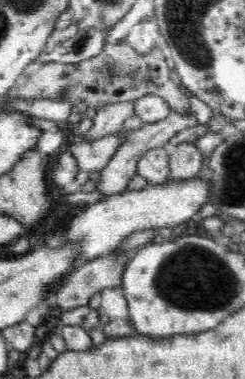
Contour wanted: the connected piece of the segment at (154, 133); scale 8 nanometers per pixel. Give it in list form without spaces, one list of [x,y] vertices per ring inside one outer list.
[[[170,111],[169,115],[161,121],[143,124],[141,128],[137,127],[136,130],[130,130],[127,139],[117,148],[117,151],[109,160],[109,163],[99,172],[101,176],[100,179],[97,179],[99,182],[96,183],[98,191],[106,196],[124,192],[132,177],[137,175],[137,161],[139,161],[139,157],[141,157],[143,153],[147,153],[150,149],[168,147],[169,139],[171,139],[173,135],[197,124],[197,118],[195,118],[195,114],[192,111],[189,111],[187,115]]]

